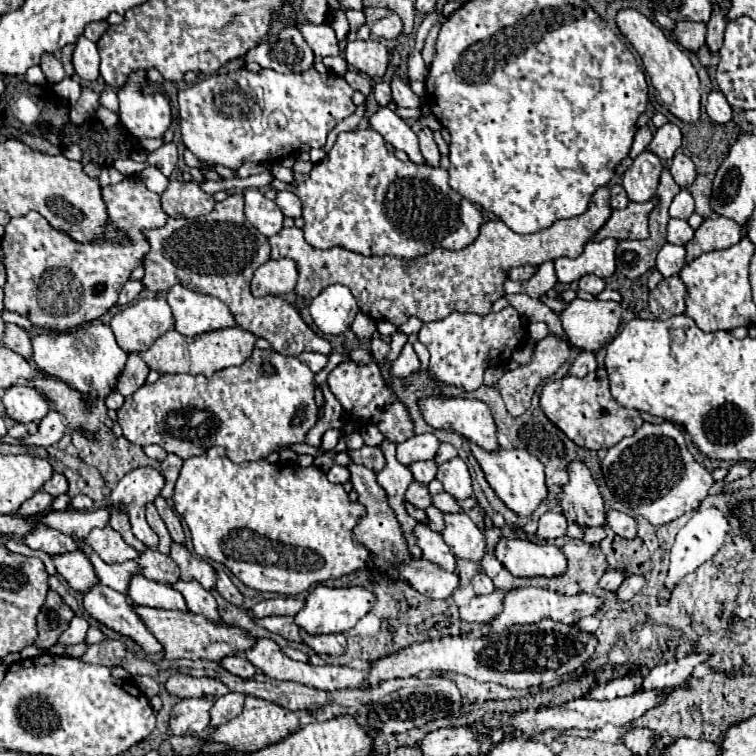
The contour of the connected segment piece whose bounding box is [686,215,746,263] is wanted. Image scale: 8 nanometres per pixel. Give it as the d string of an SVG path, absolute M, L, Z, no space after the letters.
M712 215L704 219L704 223L694 231L692 241L686 245L686 263L700 257L702 253L726 249L738 243L742 237L746 237L744 225L738 225L736 221L722 215Z

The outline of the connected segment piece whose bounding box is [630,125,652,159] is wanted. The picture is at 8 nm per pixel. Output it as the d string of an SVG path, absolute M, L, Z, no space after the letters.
M648 125L640 127L638 133L636 133L636 137L634 137L634 145L632 145L632 149L630 149L630 157L632 157L632 159L638 157L638 155L650 145L650 141L652 141L652 131L650 131L650 127L648 127Z

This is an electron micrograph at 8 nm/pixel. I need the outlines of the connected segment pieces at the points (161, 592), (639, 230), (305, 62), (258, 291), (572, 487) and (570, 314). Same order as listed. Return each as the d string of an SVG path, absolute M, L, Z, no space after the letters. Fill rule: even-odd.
M134 575L130 579L128 595L134 605L146 605L146 607L162 607L162 609L180 609L188 611L184 597L172 589L170 585L150 581L144 575Z
M656 197L646 203L634 203L630 201L626 209L612 211L606 225L596 233L596 241L602 241L606 237L614 237L618 241L622 239L646 239L648 237L648 215L656 207Z
M296 27L270 33L266 41L250 49L244 59L256 61L260 67L270 67L278 73L302 73L314 67L314 53Z
M270 259L260 265L252 277L250 289L254 297L284 295L294 291L298 281L298 267L292 259Z
M582 461L568 463L568 483L560 489L560 507L568 523L582 525L604 525L604 501L590 469Z
M574 299L560 313L562 327L568 341L586 351L600 351L606 347L618 331L622 317L622 305L616 301L584 301Z

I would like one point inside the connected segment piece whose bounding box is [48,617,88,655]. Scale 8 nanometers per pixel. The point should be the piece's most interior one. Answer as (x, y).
(76, 633)

